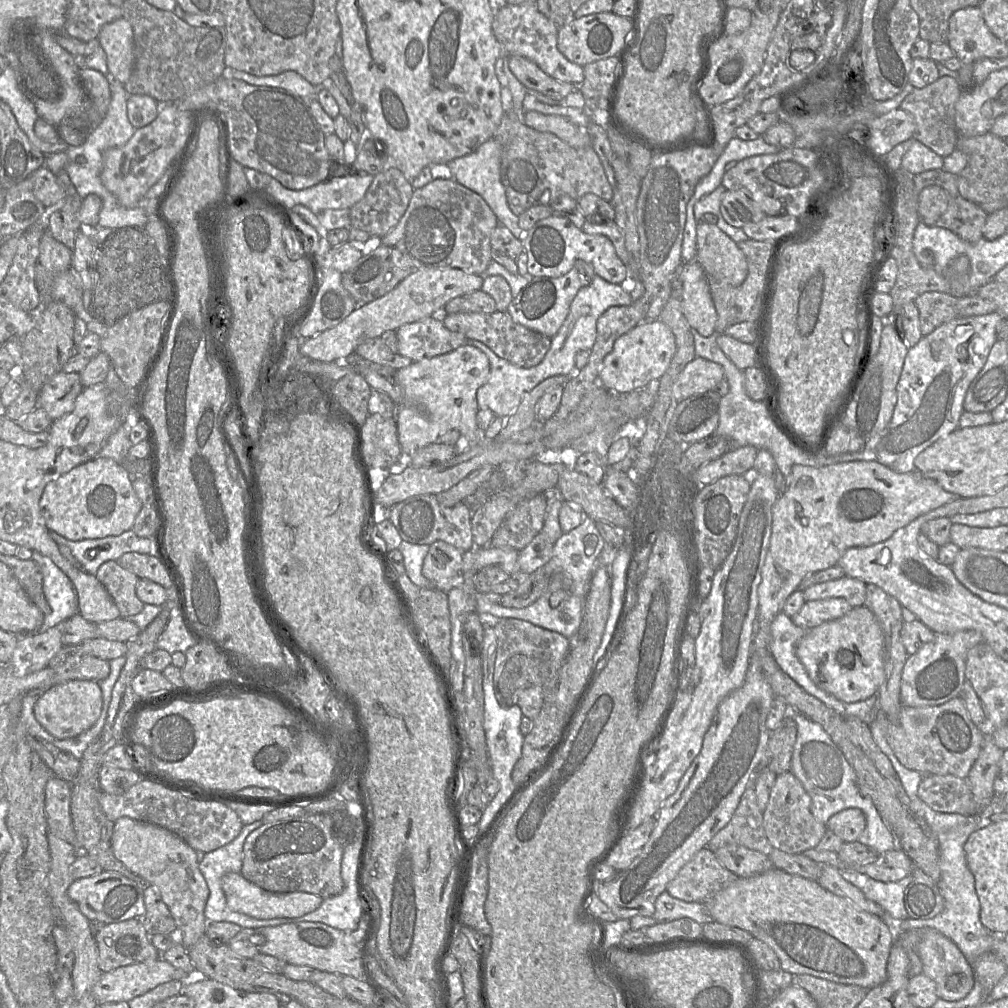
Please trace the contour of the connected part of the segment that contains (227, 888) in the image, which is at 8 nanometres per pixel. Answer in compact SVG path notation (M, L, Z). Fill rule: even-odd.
M230 872L222 878L222 888L228 907L256 919L296 918L315 911L323 899L314 894L305 892L269 892L253 884L241 873Z

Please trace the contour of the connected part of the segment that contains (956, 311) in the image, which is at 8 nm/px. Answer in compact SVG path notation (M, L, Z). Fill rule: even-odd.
M929 291L919 295L914 303L919 311L922 336L930 334L940 325L953 319L986 315L996 311L992 302L977 294L954 297L942 292Z

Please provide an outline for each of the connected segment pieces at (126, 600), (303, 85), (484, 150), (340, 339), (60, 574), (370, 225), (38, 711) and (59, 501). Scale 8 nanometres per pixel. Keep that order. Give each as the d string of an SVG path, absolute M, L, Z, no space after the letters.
M117 561L103 563L96 573L96 578L112 597L121 618L137 615L143 610L144 603L136 596L139 577L122 568Z
M226 66L223 70L222 76L225 78L241 80L255 86L283 88L284 90L300 96L307 106L310 100L317 98L319 91L326 87L325 83L318 85L311 84L293 70L287 70L277 75L255 76Z
M489 139L481 144L474 152L453 159L447 163L451 176L458 183L479 194L496 215L500 225L508 228L522 242L525 232L518 225L518 216L508 206L505 188L500 177L500 162L502 145L496 139Z
M414 269L394 289L384 296L356 308L338 325L304 340L300 352L322 362L344 361L364 341L380 338L388 330L439 314L445 304L459 296L481 290L484 276L469 274L461 269Z
M33 550L32 560L40 567L43 576L43 592L51 608L49 614L44 614L42 626L34 632L44 633L57 624L80 614L79 601L69 577L50 558Z
M388 166L374 176L365 196L350 208L351 227L363 230L370 236L384 237L400 221L405 213L414 188L401 170Z
M71 680L45 690L34 707L36 720L54 737L73 738L90 729L100 717L103 696L96 681Z
M95 458L49 482L39 508L49 531L71 541L119 536L131 530L143 507L133 488L133 477L111 458Z

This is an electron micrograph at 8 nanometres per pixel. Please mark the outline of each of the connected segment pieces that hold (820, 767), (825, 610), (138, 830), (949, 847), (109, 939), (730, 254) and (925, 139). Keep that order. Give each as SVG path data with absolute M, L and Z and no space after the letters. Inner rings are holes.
M792 708L786 717L791 717L797 724L791 772L810 795L812 800L810 810L813 816L826 825L834 814L847 808L859 808L865 814L866 827L857 841L873 848L878 854L898 848L898 839L882 819L871 798L860 793L853 768L825 729Z
M844 598L807 601L791 619L795 625L811 629L826 621L838 619L851 609L851 605Z
M120 817L114 822L112 851L128 870L156 886L177 925L177 938L186 949L206 933L204 915L209 888L199 869L196 851L175 833L152 823Z
M881 730L881 749L890 760L899 776L902 786L910 799L910 812L913 816L923 818L930 829L930 834L937 837L939 844L941 877L937 883L941 896L944 899L944 909L941 913L929 919L906 918L892 923L896 936L909 930L922 928L935 929L950 938L960 949L967 961L971 964L981 954L991 951L992 933L980 921L980 903L975 889L974 876L967 865L964 844L974 831L992 823L989 815L964 816L958 813L941 813L931 809L918 796L918 787L924 777L931 773L918 772L903 766L895 756Z
M138 918L94 925L98 965L105 973L115 968L161 957Z
M698 221L696 261L707 276L731 286L741 285L748 272L744 253L716 224Z
M940 76L936 81L923 88L914 88L899 107L909 112L915 120L915 131L912 138L920 141L943 158L956 149L958 132L955 126L955 104L962 89L957 78Z

